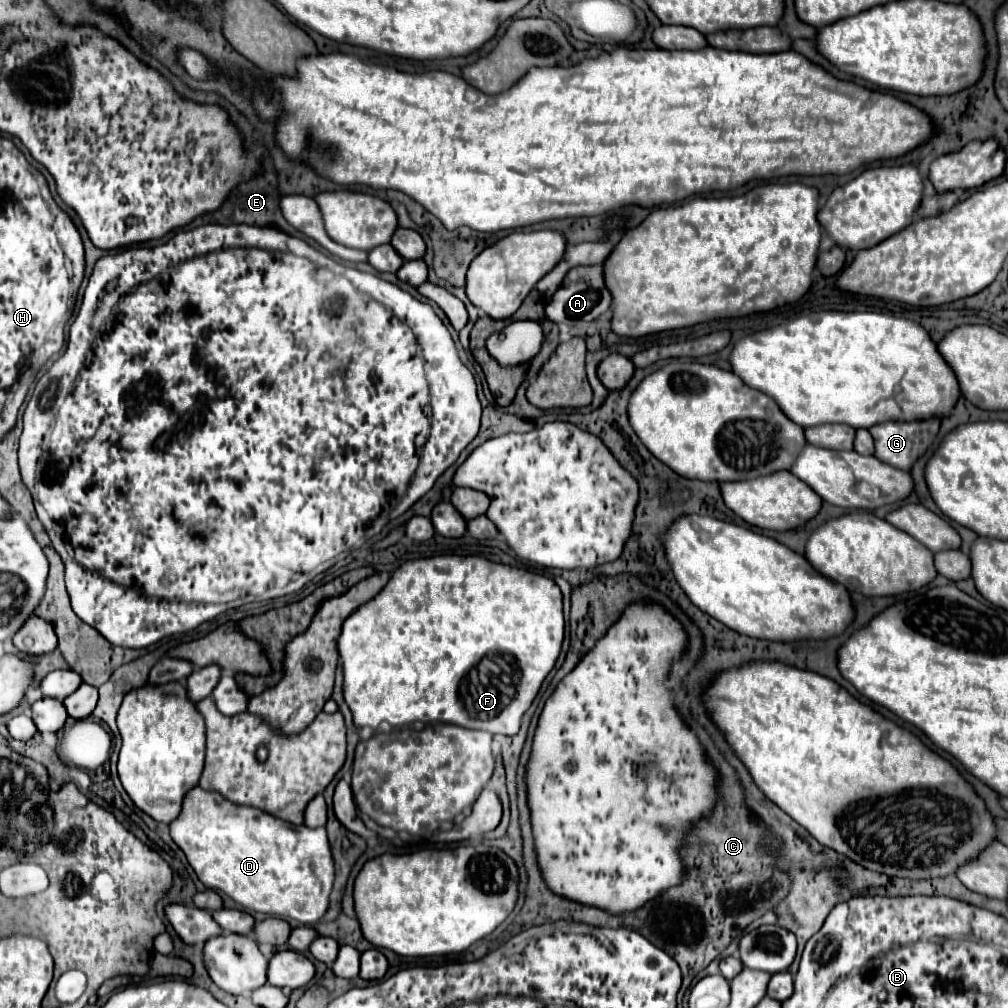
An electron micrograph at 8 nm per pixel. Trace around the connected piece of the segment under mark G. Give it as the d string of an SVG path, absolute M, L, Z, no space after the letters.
M939 420L919 422L885 422L871 430L875 440L875 456L899 470L911 470L915 460L927 452L939 432Z

